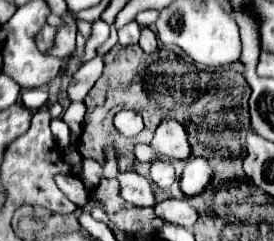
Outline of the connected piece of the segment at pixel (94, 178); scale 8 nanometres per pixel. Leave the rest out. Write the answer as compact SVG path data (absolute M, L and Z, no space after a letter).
M82 159L82 175L80 179L86 181L86 183L92 183L92 185L98 185L102 177L102 165L96 163L94 159Z

